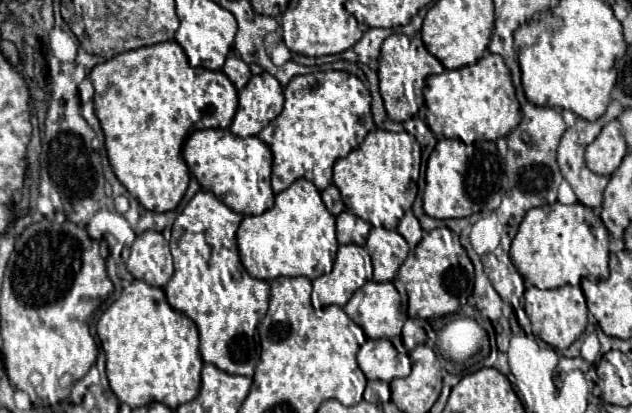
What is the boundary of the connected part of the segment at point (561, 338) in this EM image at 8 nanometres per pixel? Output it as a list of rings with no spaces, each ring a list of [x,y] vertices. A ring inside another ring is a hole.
[[[531,286],[525,294],[525,312],[531,320],[533,334],[555,350],[569,348],[575,340],[581,338],[587,326],[587,304],[579,286],[561,286],[553,290],[539,290]]]

